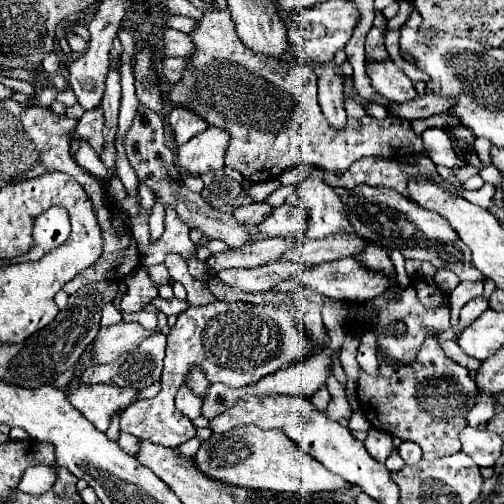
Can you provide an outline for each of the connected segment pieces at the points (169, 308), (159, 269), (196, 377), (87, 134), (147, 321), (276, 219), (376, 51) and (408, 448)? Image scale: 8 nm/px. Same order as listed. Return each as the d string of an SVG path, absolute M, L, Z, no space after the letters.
M156 297L154 301L152 301L152 305L158 309L158 311L162 311L164 315L178 315L180 311L184 311L186 307L188 307L188 301L182 301L182 299L170 299L170 301L166 301L166 299L160 299L160 297Z
M164 263L160 265L152 265L152 267L144 267L148 271L148 277L154 281L154 283L170 283L170 277L168 277L168 269Z
M194 367L192 373L186 375L184 385L186 385L194 395L198 395L198 397L206 397L206 391L208 391L208 387L210 387L210 381L208 381L206 375L202 373L202 369Z
M94 109L94 111L86 111L76 127L76 135L84 141L88 141L92 145L92 149L96 151L96 155L102 155L102 125L104 125L104 117L102 117L102 109Z
M142 311L132 314L122 314L122 322L129 323L135 321L139 322L145 328L151 328L151 331L157 326L157 317L155 313Z
M282 205L274 209L266 221L258 225L264 237L288 237L296 233L306 233L306 213L302 213L302 205Z
M376 11L374 25L366 37L366 57L372 57L372 61L386 61L388 51L384 47L384 35L386 35L386 19L380 11Z
M404 441L400 447L398 447L398 451L400 451L400 457L406 461L406 463L418 463L420 459L422 459L422 451L420 451L420 447L418 445L414 445L414 443L410 443L410 441Z

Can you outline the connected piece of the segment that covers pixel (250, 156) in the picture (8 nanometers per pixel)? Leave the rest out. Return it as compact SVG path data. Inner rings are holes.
M228 9L206 13L190 37L196 53L190 57L182 85L172 85L168 101L194 109L210 125L220 125L232 135L226 151L226 167L242 173L246 181L278 179L282 171L306 163L322 163L330 173L342 175L362 157L428 157L422 137L416 133L412 137L410 121L390 113L384 119L370 115L362 119L348 117L346 129L330 129L318 105L314 71L298 61L278 61L246 49L238 41Z

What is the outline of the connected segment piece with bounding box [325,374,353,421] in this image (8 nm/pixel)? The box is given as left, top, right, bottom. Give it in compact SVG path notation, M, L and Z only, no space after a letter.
M333 374L329 375L326 383L333 397L325 410L326 415L333 421L338 421L341 418L350 419L353 411L346 399L345 387L337 382Z

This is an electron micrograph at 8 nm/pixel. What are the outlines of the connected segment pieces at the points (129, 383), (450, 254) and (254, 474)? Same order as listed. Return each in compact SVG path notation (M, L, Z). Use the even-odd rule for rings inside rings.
M154 333L130 354L120 356L118 361L86 369L78 379L78 383L80 385L108 383L114 387L130 387L140 391L160 379L164 349L166 349L166 335Z
M358 185L354 189L346 189L340 193L342 205L346 209L346 217L350 217L350 225L354 231L370 241L384 245L386 249L398 249L406 259L430 261L438 269L448 269L460 277L460 281L484 281L482 273L474 269L470 249L460 241L460 237L452 231L450 223L436 215L434 211L422 209L418 203L410 201L408 197L386 191L382 195L382 187L368 187Z
M242 425L226 433L214 433L208 441L202 443L194 461L208 477L248 489L320 493L350 487L348 481L330 473L320 461L308 453L302 453L302 449L298 449L298 445L294 445L294 441L290 441L290 437L286 437L282 431L264 431L256 425Z

